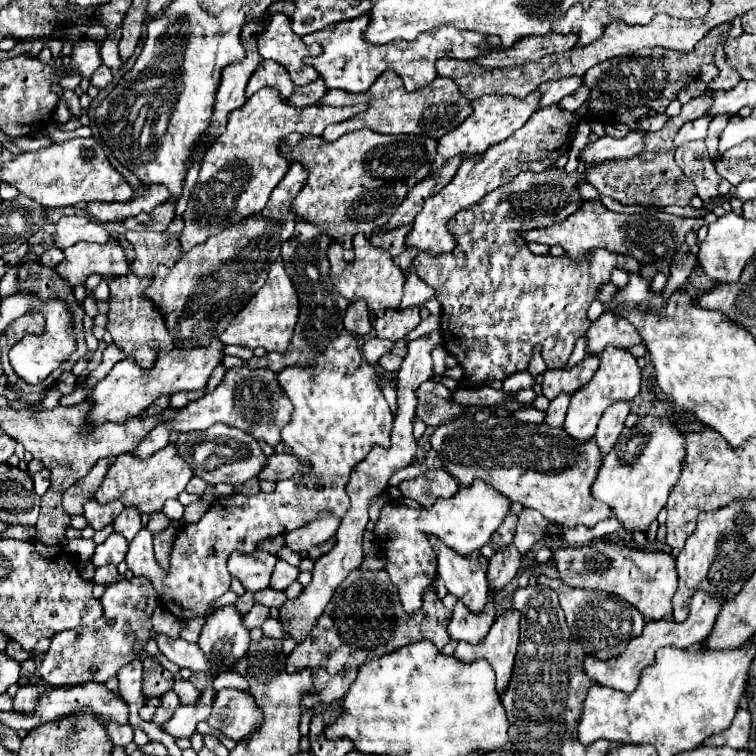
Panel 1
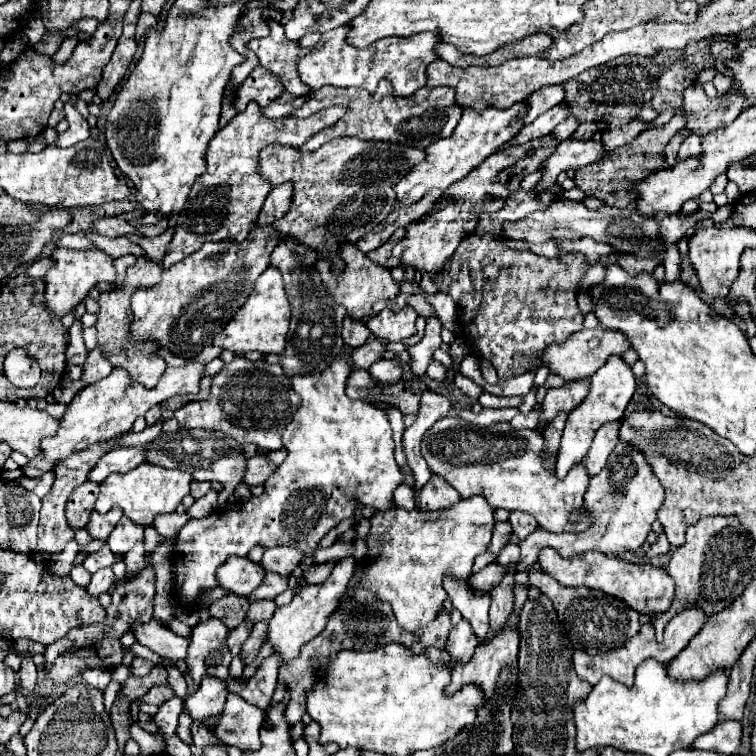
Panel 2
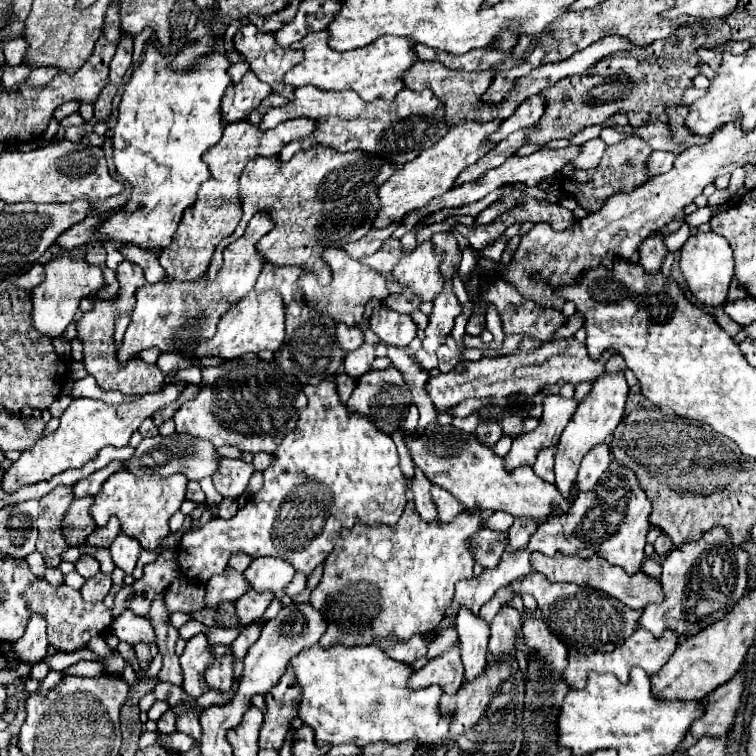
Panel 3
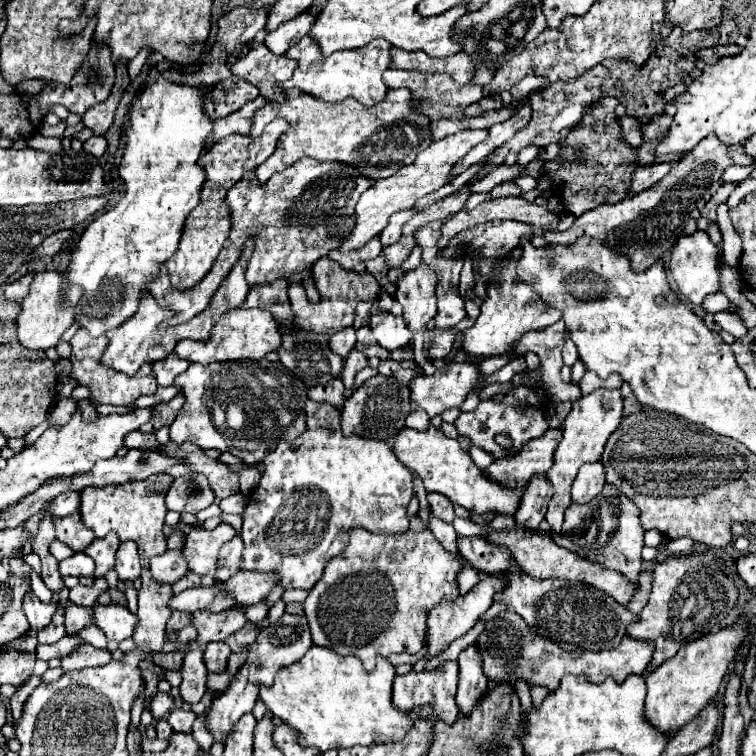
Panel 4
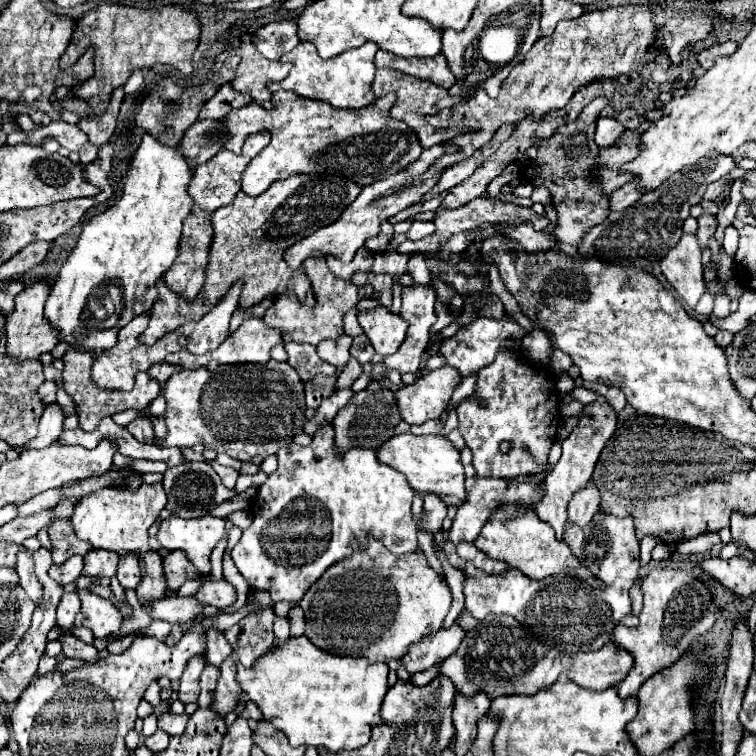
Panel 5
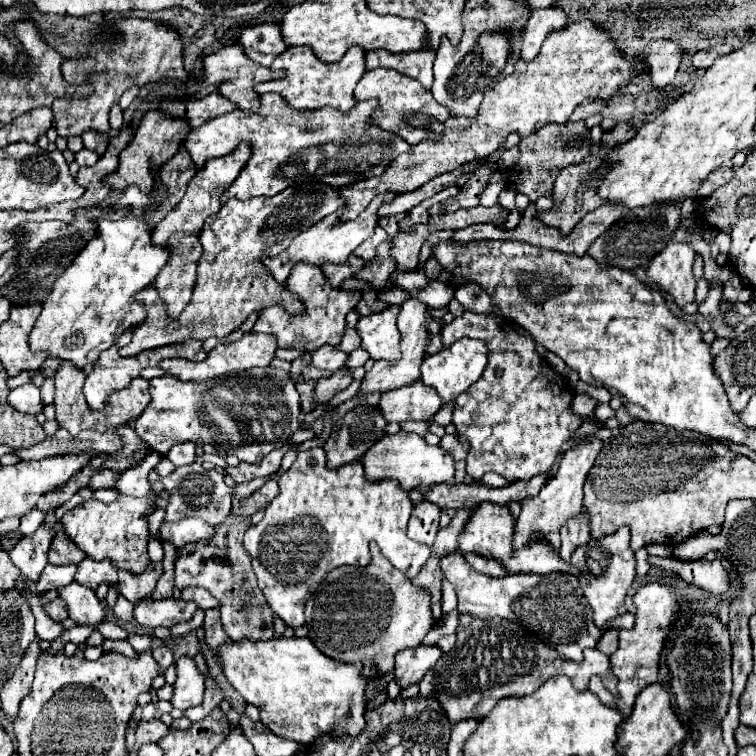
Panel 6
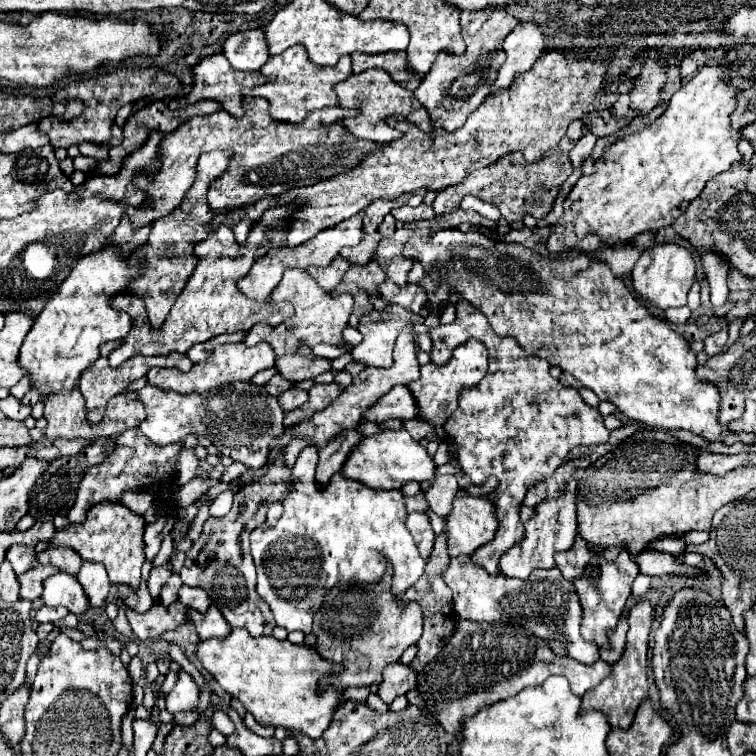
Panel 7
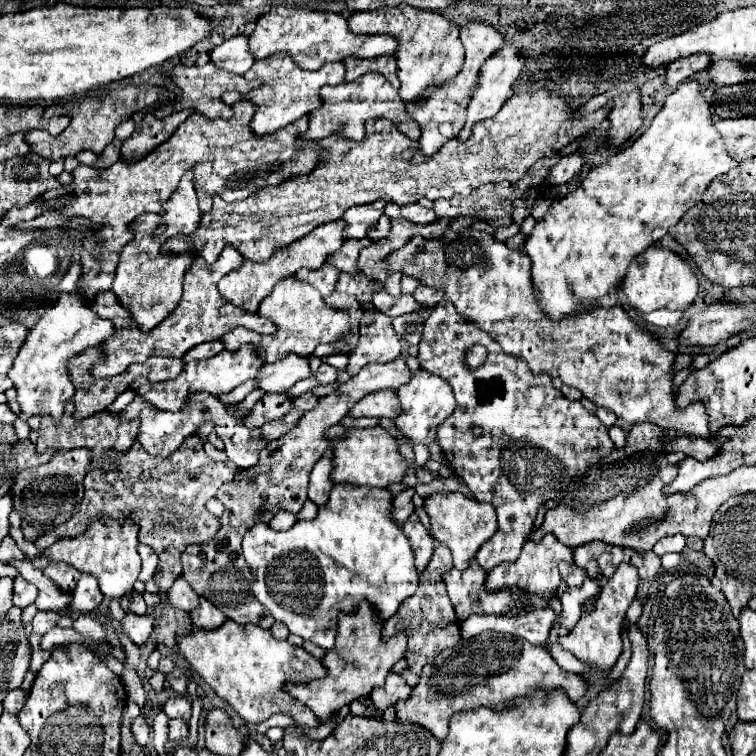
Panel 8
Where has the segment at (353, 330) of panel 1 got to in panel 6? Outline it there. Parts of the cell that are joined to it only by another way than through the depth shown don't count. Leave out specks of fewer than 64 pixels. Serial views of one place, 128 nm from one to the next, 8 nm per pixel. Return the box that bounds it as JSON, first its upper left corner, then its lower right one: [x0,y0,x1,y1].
[312,344,348,372]

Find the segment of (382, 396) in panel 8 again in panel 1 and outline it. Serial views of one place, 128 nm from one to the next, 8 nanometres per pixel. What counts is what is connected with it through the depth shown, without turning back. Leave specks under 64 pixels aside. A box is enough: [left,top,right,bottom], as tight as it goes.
[588,312,642,352]

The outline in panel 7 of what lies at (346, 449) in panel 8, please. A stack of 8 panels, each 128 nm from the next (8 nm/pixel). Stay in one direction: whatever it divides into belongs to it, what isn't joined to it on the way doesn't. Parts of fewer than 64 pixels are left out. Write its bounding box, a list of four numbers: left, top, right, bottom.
[344,430,436,490]

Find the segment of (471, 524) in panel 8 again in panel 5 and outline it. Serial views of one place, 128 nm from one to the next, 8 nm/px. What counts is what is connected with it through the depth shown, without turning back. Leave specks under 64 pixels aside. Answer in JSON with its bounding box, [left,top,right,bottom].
[474,506,582,580]

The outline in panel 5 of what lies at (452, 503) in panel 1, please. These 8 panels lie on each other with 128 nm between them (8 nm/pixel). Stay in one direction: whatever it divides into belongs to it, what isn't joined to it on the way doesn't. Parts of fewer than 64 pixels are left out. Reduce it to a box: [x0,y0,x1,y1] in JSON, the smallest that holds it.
[300,538,452,662]

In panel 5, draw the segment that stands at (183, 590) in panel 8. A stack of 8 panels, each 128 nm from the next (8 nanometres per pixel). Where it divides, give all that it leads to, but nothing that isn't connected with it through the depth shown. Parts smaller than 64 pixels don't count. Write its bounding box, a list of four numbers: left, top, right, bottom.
[196,580,238,610]

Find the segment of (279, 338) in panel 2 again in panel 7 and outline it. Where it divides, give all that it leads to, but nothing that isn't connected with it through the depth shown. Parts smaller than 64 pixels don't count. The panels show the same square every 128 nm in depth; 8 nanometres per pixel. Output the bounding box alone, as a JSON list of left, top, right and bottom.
[148,342,276,394]

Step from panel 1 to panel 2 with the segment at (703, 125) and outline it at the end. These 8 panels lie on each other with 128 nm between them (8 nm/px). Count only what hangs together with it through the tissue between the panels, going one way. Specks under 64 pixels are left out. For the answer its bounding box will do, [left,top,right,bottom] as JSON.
[664,128,692,166]

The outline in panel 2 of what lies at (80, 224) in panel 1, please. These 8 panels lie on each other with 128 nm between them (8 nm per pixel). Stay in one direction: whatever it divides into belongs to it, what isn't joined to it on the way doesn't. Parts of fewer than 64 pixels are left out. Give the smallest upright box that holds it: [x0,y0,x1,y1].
[86,232,144,258]

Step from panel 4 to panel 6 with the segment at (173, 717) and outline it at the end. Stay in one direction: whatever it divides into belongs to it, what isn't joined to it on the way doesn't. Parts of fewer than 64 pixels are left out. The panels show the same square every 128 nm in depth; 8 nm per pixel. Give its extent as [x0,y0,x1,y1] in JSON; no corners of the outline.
[136,718,174,748]

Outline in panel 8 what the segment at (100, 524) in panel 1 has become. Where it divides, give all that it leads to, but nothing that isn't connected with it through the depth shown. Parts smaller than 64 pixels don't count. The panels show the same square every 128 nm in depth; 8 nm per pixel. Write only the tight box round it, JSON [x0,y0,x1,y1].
[70,574,104,614]

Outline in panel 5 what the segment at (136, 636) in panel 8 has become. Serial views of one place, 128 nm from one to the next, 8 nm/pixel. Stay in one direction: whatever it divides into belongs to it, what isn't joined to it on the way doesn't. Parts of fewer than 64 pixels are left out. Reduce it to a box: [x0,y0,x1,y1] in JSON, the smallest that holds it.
[146,596,202,624]

